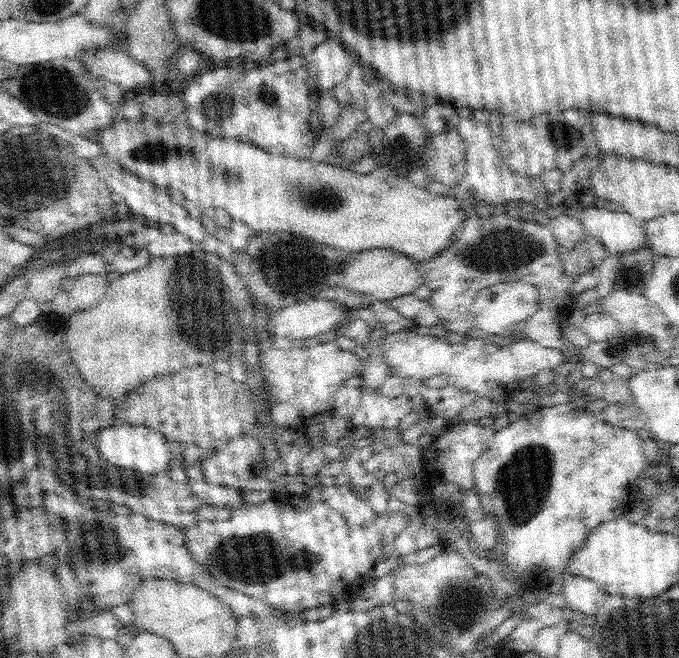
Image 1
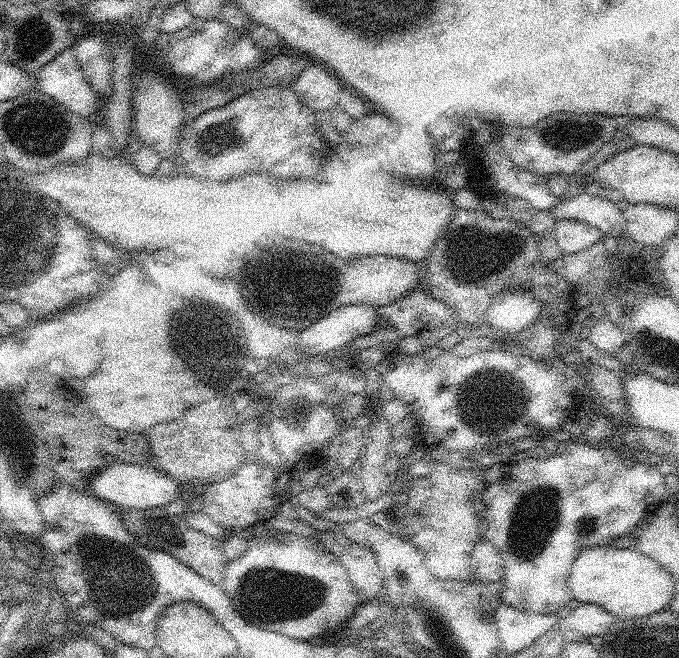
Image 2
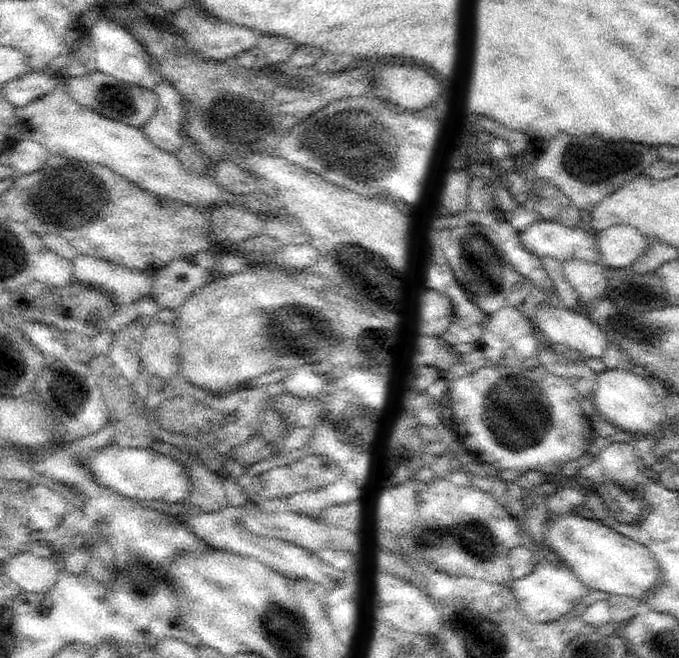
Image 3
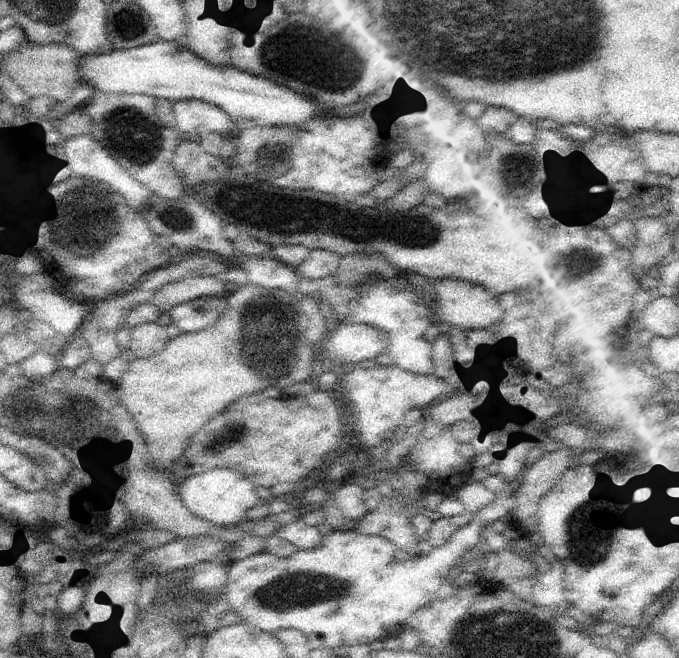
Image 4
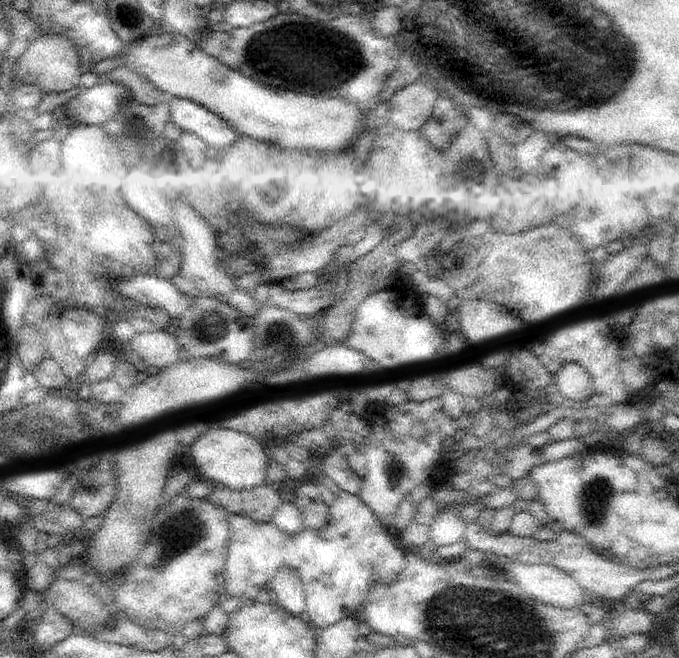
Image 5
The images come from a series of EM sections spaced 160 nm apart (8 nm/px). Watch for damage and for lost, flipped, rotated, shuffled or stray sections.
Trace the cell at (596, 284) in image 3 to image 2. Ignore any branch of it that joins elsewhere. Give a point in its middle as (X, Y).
(571, 237)

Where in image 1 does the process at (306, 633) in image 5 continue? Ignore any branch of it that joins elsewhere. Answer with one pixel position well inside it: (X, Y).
(197, 622)

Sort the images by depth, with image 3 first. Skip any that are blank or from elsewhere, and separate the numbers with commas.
3, 2, 1, 4, 5

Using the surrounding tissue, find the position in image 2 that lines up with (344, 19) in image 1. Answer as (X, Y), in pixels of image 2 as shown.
(338, 41)

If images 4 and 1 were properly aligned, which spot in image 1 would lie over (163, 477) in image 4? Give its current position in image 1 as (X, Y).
(94, 431)

